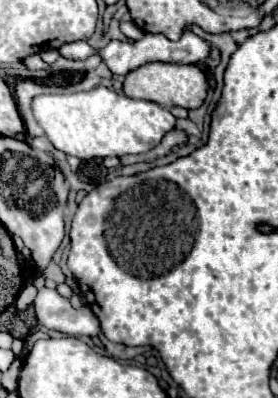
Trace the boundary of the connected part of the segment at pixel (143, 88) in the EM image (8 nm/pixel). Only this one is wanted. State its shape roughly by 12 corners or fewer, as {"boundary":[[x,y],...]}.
{"boundary":[[147,63],[123,93],[167,109],[199,109],[207,79],[197,65]]}

